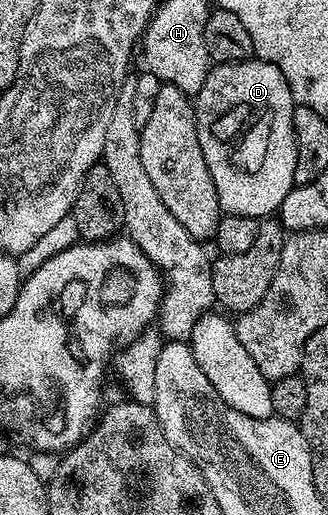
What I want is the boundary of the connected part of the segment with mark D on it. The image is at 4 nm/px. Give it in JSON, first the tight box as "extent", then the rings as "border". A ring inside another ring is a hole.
{"extent":[194,56,297,220],"border":[[[258,56],[243,62],[221,62],[212,65],[201,92],[194,95],[195,123],[199,147],[216,185],[223,214],[249,216],[260,220],[274,215],[279,205],[295,186],[297,144],[293,132],[293,112],[297,105],[291,95],[291,85],[281,76],[277,64]]]}

